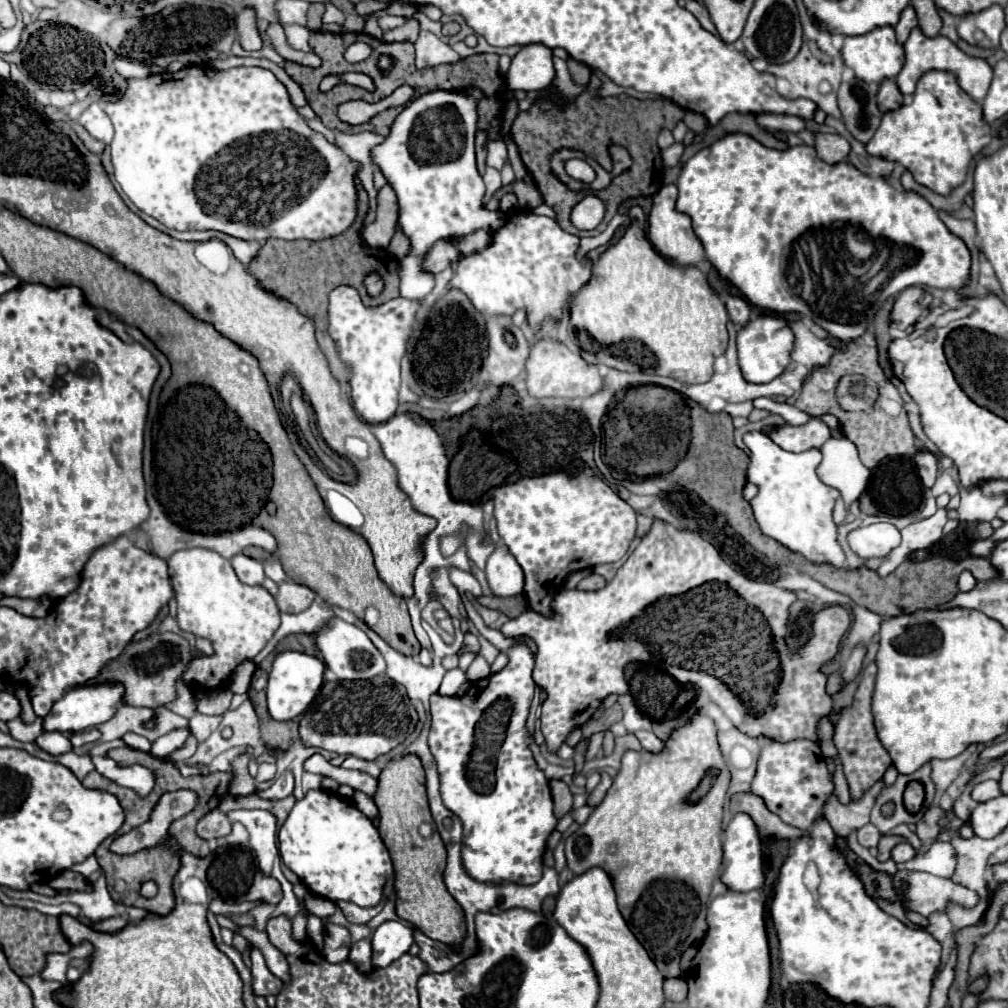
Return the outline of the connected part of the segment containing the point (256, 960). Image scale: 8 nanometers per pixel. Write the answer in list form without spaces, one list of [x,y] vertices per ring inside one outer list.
[[[255,947],[251,951],[251,961],[253,961],[251,971],[253,971],[253,991],[255,991],[255,995],[265,995],[265,997],[277,995],[281,991],[283,983],[267,969],[261,951],[255,949]]]

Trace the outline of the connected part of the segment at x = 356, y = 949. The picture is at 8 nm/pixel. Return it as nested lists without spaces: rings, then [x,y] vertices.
[[[363,939],[363,941],[357,941],[357,943],[351,945],[349,961],[355,963],[361,973],[371,973],[373,971],[373,965],[371,965],[371,943],[369,943],[369,939]]]

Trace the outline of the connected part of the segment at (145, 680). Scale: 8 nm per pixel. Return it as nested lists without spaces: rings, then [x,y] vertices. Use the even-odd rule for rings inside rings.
[[[175,633],[151,635],[143,641],[131,641],[117,659],[105,663],[101,673],[97,677],[89,679],[85,685],[91,687],[91,685],[99,685],[99,683],[121,683],[125,687],[125,695],[123,695],[121,703],[161,707],[175,699],[175,681],[181,679],[187,663],[197,655],[199,653],[183,637],[179,637]],[[161,647],[163,647],[163,655],[161,655]]]

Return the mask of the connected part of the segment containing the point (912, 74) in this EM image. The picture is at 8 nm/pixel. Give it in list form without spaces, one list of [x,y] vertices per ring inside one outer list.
[[[915,27],[915,31],[911,31],[909,39],[905,41],[905,65],[901,69],[901,73],[897,75],[897,87],[903,95],[911,95],[915,91],[915,83],[919,81],[919,77],[927,71],[933,71],[933,69],[945,69],[945,71],[951,71],[957,75],[959,79],[959,85],[963,87],[963,91],[967,91],[967,95],[971,95],[975,101],[983,101],[987,91],[989,91],[989,85],[991,85],[991,79],[993,79],[993,69],[989,67],[989,63],[985,59],[977,59],[977,57],[969,57],[967,53],[963,53],[953,41],[949,41],[947,37],[943,35],[937,35],[937,37],[925,37],[919,27]]]

